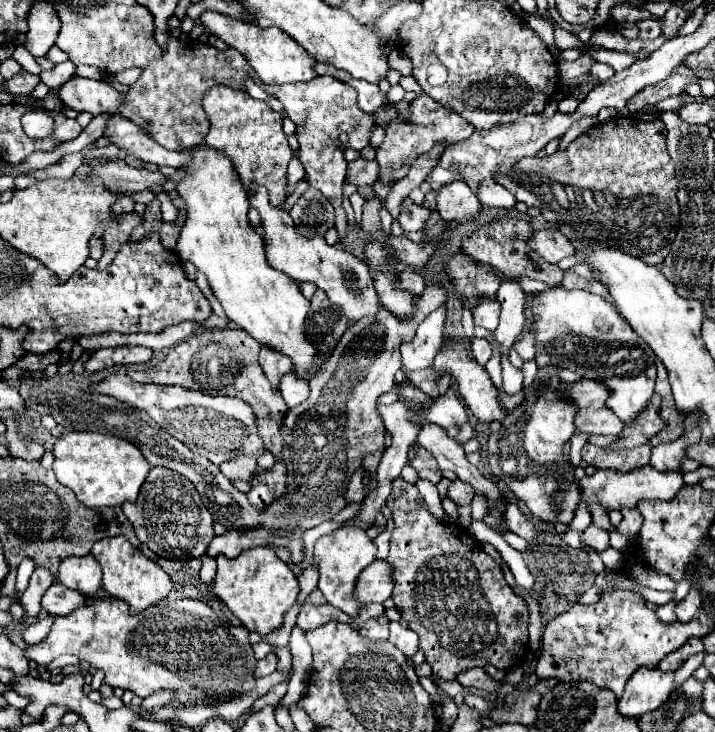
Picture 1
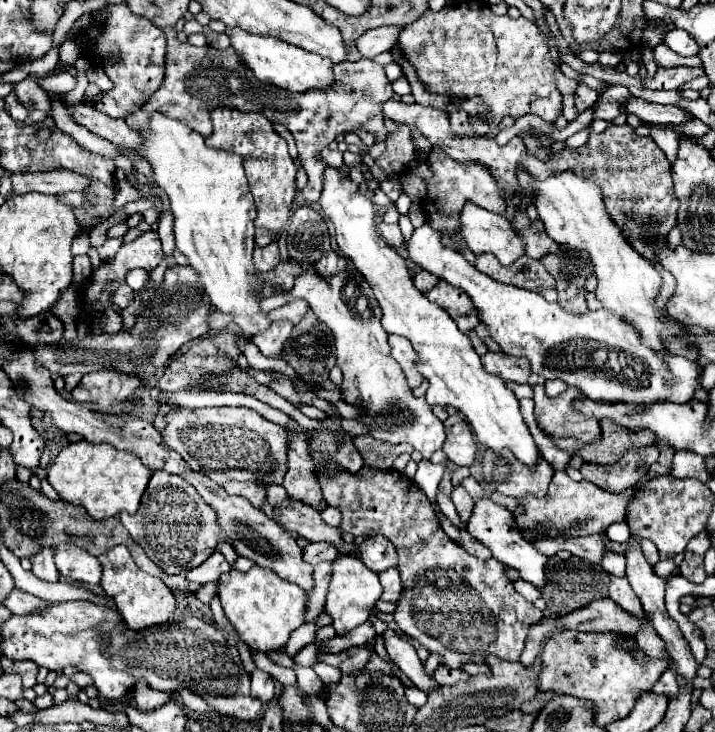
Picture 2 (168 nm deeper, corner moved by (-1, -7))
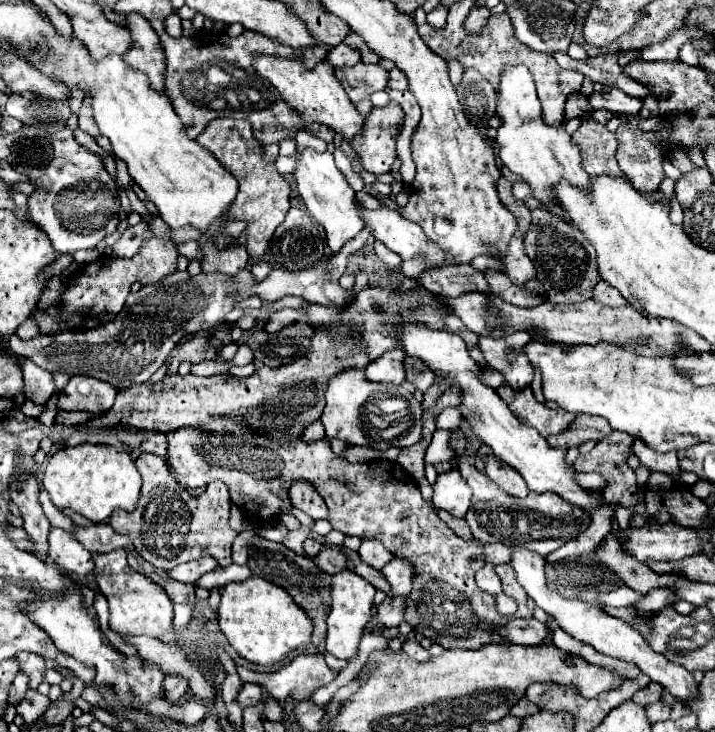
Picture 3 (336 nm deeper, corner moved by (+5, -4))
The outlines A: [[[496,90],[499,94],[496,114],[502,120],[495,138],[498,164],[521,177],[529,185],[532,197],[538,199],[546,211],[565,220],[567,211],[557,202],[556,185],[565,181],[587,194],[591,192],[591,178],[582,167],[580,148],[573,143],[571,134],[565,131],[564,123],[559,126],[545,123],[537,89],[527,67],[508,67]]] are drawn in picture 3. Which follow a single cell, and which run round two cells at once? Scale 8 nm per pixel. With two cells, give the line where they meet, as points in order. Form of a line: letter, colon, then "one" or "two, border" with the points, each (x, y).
A: one

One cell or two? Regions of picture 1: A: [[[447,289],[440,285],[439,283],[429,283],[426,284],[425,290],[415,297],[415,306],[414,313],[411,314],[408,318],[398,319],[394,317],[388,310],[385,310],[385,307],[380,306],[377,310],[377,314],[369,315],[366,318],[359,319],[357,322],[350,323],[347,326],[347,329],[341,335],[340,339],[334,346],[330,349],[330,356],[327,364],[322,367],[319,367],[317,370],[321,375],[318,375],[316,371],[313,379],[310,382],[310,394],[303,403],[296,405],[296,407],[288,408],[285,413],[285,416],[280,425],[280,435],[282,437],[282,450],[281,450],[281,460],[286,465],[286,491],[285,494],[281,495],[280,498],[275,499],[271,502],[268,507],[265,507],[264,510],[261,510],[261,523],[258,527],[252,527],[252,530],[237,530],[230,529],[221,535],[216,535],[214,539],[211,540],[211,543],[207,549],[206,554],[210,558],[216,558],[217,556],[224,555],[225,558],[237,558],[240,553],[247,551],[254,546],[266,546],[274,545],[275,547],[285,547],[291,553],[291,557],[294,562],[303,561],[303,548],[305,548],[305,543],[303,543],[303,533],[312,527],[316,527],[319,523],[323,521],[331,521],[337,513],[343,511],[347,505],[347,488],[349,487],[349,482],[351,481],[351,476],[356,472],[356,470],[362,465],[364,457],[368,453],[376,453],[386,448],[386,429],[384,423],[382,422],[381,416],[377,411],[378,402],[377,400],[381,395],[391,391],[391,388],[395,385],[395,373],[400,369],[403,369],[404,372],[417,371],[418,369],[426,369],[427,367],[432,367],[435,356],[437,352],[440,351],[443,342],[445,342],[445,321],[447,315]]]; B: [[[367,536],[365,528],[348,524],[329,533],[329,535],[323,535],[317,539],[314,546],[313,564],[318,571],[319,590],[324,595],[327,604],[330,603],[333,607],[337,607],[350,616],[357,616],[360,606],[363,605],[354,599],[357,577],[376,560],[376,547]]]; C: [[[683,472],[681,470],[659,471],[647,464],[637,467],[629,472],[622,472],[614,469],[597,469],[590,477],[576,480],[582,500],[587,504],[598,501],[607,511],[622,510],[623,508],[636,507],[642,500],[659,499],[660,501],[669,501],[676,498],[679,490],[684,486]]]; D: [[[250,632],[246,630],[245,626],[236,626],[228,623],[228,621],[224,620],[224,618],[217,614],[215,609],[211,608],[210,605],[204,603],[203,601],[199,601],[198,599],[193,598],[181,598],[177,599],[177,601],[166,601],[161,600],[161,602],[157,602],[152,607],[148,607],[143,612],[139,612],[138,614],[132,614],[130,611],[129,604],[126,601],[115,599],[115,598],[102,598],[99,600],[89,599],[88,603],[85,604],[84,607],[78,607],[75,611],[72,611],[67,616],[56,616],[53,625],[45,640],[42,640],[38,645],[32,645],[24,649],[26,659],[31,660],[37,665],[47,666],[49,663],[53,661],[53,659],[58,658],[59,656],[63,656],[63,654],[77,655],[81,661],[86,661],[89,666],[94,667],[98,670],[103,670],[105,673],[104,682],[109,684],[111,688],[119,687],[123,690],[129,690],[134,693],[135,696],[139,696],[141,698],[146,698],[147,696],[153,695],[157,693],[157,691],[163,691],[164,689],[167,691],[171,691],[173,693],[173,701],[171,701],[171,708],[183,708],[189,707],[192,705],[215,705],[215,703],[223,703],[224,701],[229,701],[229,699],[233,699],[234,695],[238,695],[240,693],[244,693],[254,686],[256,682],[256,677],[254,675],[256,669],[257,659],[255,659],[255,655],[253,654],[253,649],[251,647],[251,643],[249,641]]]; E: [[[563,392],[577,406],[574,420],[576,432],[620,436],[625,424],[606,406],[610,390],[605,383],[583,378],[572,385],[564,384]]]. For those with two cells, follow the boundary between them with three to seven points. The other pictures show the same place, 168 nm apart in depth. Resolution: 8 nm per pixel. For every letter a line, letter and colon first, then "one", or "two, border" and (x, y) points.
A: two, border (444, 303), (432, 310), (418, 325), (412, 338), (399, 346), (401, 366), (403, 368)
B: one
C: one
D: one
E: one

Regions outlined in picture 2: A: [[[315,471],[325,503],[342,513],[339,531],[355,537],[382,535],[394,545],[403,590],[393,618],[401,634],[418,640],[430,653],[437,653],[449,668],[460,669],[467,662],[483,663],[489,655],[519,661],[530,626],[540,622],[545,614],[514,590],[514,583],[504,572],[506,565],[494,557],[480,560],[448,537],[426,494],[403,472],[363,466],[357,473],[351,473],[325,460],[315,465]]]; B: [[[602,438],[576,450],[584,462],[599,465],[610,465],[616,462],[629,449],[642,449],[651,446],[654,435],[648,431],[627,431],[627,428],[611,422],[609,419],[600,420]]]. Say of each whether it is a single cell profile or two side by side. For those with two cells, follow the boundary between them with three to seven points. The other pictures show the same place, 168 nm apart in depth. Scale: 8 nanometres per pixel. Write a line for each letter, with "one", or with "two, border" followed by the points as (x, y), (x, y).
A: one
B: one

